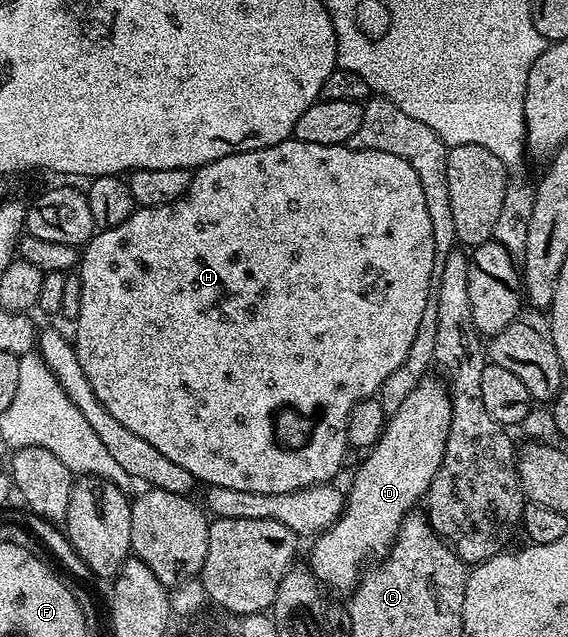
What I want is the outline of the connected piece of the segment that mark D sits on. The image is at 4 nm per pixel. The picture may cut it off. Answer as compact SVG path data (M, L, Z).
M432 375L425 376L402 399L402 407L398 407L387 418L384 433L371 449L367 450L364 462L352 481L352 486L346 489L346 504L340 518L329 527L325 533L311 542L312 554L306 558L312 574L321 586L332 589L345 589L351 591L356 588L356 582L362 576L365 568L364 561L371 562L380 559L387 554L396 542L396 536L400 530L400 524L404 518L417 508L416 500L427 494L428 488L432 486L434 475L442 463L442 455L446 451L446 435L450 435L450 415L452 414L452 396L448 393L448 386L443 380L435 381Z

